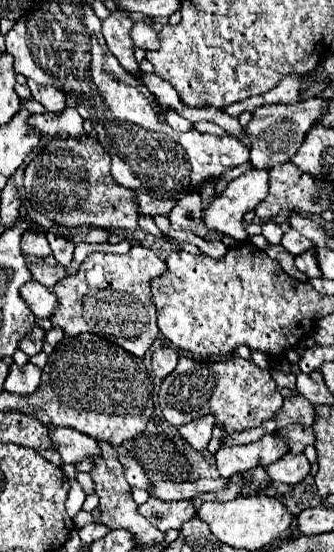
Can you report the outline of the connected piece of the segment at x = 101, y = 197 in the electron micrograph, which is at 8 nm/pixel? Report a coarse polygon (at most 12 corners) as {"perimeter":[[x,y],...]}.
{"perimeter":[[92,137],[52,139],[30,205],[72,229],[136,229],[136,193]]}

